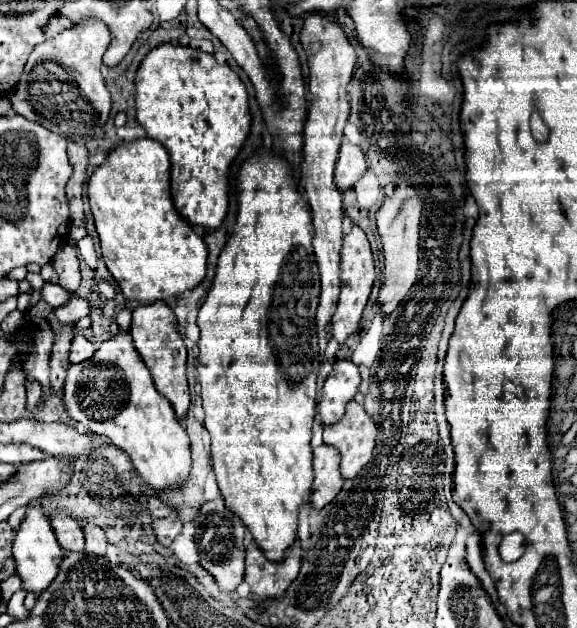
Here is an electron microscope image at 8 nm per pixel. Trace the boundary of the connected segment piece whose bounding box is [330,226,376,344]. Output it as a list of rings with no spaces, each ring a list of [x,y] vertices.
[[[352,226],[350,234],[344,236],[344,242],[342,242],[342,250],[340,250],[340,296],[338,296],[338,302],[336,302],[336,312],[330,320],[330,332],[332,332],[332,338],[338,342],[338,344],[344,344],[346,338],[358,330],[358,324],[360,324],[360,316],[362,316],[362,310],[368,302],[368,296],[370,296],[370,290],[374,286],[374,280],[376,280],[376,270],[374,270],[374,260],[372,260],[372,250],[370,250],[370,242],[364,234],[364,230],[360,230],[358,226]]]

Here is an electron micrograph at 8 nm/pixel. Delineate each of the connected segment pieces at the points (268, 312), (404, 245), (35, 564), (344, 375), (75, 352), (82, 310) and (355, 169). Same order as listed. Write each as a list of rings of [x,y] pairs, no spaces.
[[[258,150],[254,158],[250,158],[238,174],[238,220],[234,226],[232,236],[226,242],[226,248],[222,250],[218,258],[216,278],[208,290],[208,296],[198,312],[198,326],[200,326],[200,340],[198,340],[198,380],[202,384],[202,406],[204,406],[204,428],[210,432],[212,440],[212,470],[218,482],[218,488],[224,496],[226,508],[236,514],[242,524],[250,530],[254,542],[258,548],[266,554],[270,562],[284,560],[286,552],[292,548],[292,544],[298,538],[298,520],[300,520],[300,508],[310,500],[312,494],[312,424],[316,416],[316,378],[318,378],[318,362],[320,362],[320,348],[318,348],[318,336],[316,336],[316,308],[318,308],[318,296],[320,296],[320,276],[318,276],[318,264],[312,250],[312,218],[310,210],[306,208],[304,196],[296,190],[294,176],[290,164],[282,156],[266,154],[264,150]]]
[[[400,182],[394,190],[394,196],[390,200],[384,200],[382,208],[376,214],[378,234],[382,238],[382,252],[384,252],[384,282],[380,288],[380,294],[376,298],[378,312],[382,316],[390,316],[396,306],[404,300],[412,284],[416,282],[418,274],[418,240],[420,240],[420,218],[422,218],[422,206],[418,206],[418,194],[416,190],[406,182]]]
[[[38,504],[28,506],[28,516],[16,532],[12,554],[16,560],[18,576],[22,578],[22,588],[26,592],[32,592],[34,596],[40,596],[40,592],[44,592],[44,588],[48,588],[48,584],[52,584],[52,580],[56,578],[56,572],[60,568],[60,560],[64,558],[64,552],[52,532],[50,522],[46,520],[46,516]]]
[[[338,360],[322,386],[322,396],[318,402],[320,422],[324,426],[336,424],[344,416],[344,408],[356,396],[358,386],[360,386],[358,366],[352,364],[350,360]]]
[[[74,336],[72,348],[70,348],[70,362],[76,364],[76,362],[82,362],[82,360],[88,360],[94,352],[96,352],[96,348],[88,338]]]
[[[72,294],[70,302],[62,308],[56,308],[54,314],[62,324],[68,324],[68,322],[74,322],[74,320],[80,320],[80,318],[88,316],[90,314],[90,304],[88,304],[88,300],[78,298],[76,294]]]
[[[344,138],[340,144],[340,156],[338,156],[336,170],[334,170],[334,182],[338,190],[344,192],[352,188],[354,182],[364,176],[364,172],[366,172],[364,152]]]

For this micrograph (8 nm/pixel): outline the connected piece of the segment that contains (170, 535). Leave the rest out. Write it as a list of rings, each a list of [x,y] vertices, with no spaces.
[[[162,518],[162,520],[152,522],[152,530],[154,530],[156,540],[162,546],[170,546],[172,540],[182,532],[182,524],[176,518]]]

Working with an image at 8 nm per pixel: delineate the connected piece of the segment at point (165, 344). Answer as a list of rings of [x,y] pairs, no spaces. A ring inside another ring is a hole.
[[[154,302],[148,306],[138,306],[132,310],[132,326],[130,334],[134,340],[134,348],[138,350],[140,358],[144,360],[146,368],[152,374],[156,390],[170,400],[172,408],[176,410],[176,416],[182,420],[186,418],[190,394],[188,394],[188,382],[186,382],[186,346],[182,336],[176,330],[176,318],[170,306],[162,302]]]

